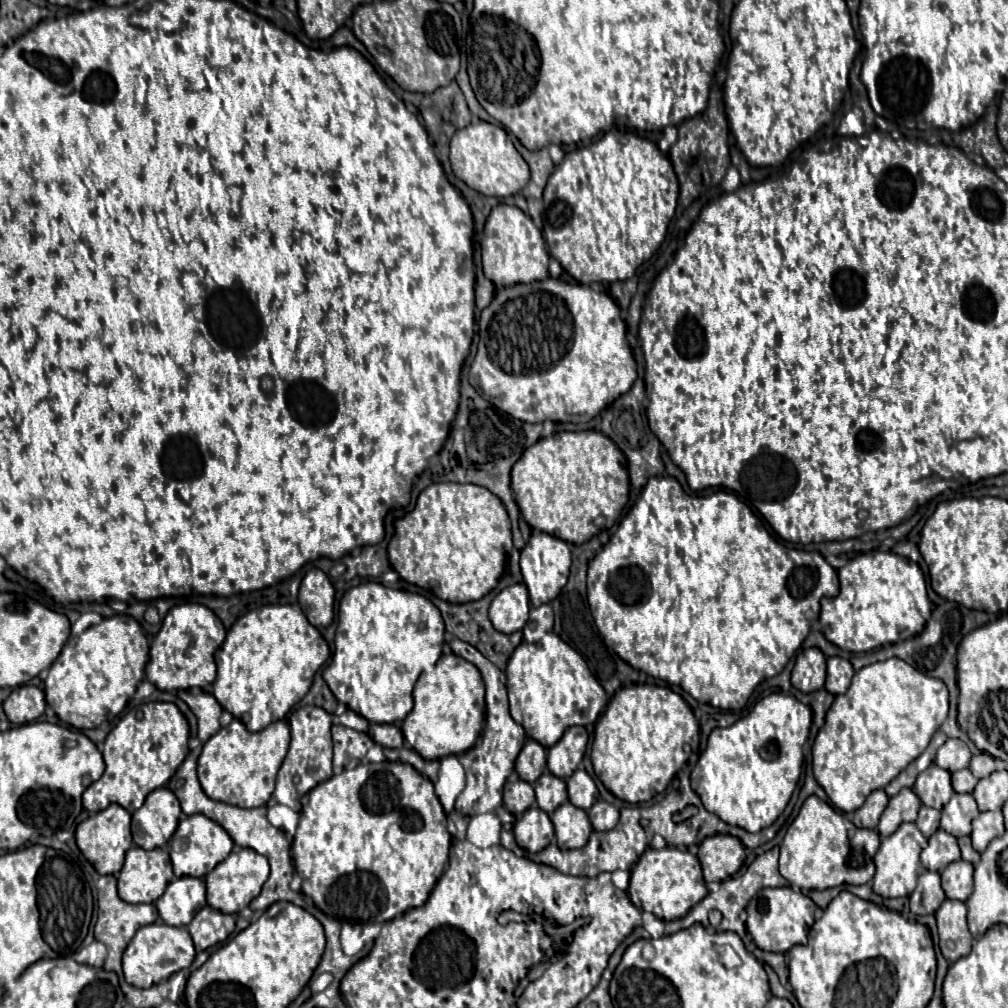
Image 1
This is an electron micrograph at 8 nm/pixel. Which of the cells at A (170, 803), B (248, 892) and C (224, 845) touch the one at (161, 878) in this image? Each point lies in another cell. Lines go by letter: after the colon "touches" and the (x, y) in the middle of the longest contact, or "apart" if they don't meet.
A: touches (148, 849)
B: apart
C: touches (170, 861)

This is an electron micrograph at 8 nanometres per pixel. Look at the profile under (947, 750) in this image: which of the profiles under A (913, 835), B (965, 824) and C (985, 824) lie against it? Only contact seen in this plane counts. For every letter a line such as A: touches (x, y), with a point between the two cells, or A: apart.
A: apart
B: apart
C: apart

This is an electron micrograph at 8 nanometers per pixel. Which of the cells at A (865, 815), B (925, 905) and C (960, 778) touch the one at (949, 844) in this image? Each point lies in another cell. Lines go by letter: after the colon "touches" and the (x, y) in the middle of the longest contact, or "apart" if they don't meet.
A: apart
B: touches (933, 871)
C: apart

